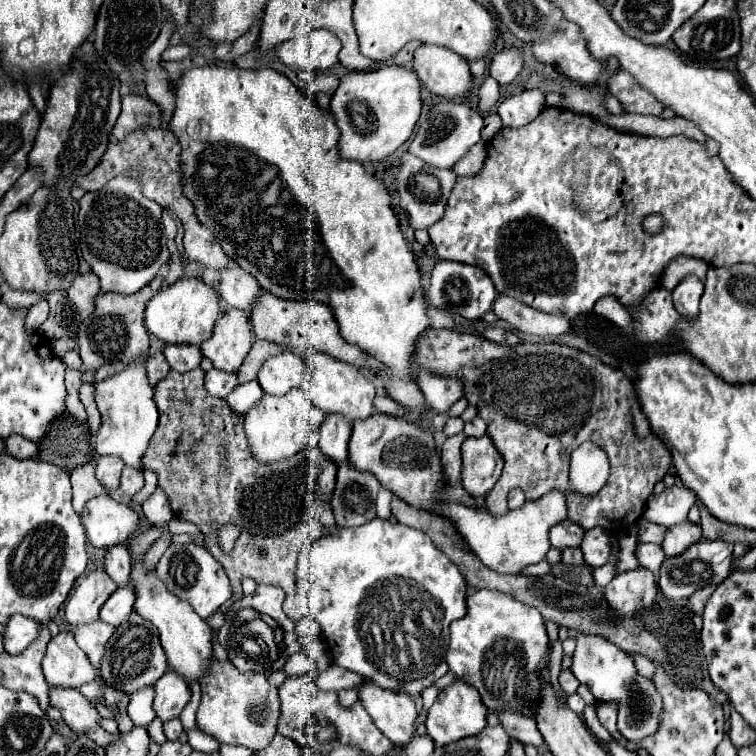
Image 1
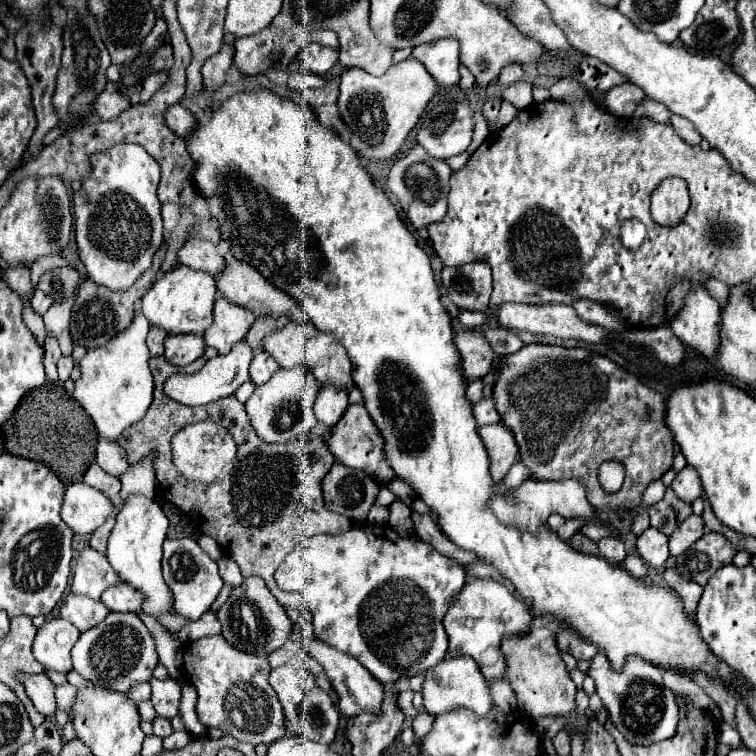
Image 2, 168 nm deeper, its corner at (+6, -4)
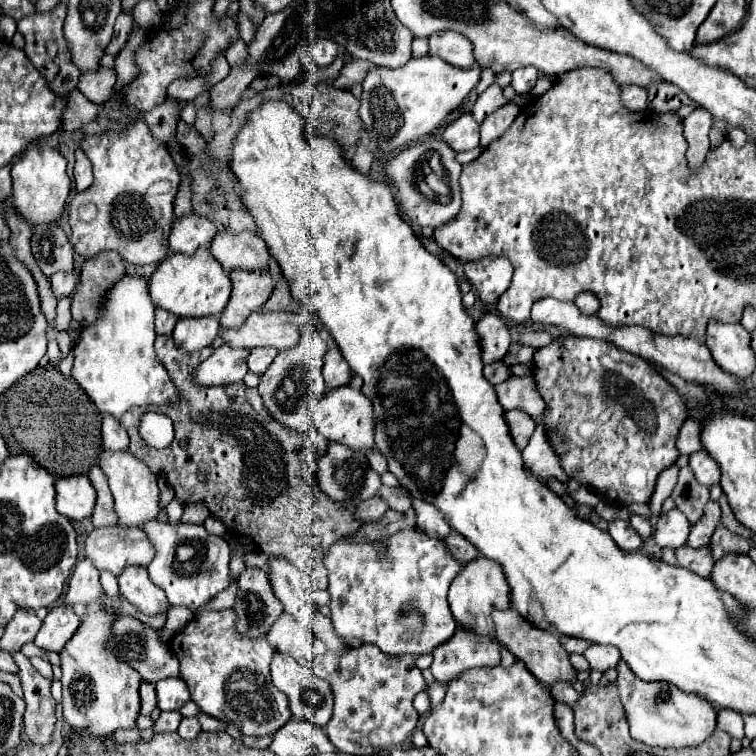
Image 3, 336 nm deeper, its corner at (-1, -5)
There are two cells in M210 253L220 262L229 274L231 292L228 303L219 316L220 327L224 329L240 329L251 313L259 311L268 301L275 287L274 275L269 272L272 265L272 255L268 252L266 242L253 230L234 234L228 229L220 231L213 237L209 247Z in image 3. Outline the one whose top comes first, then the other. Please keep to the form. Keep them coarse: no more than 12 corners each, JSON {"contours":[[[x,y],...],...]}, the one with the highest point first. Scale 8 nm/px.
{"contours":[[[224,229],[209,250],[228,274],[269,272],[266,242],[253,230]],[[271,272],[229,273],[220,327],[240,329],[275,287]]]}

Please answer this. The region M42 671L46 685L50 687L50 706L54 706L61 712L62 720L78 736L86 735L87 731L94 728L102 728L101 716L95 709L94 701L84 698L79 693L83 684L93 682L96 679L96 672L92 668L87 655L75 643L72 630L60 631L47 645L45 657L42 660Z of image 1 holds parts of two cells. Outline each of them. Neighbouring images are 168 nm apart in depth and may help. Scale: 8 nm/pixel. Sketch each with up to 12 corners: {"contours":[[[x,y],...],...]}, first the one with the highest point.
{"contours":[[[72,630],[49,641],[42,671],[50,688],[96,679]],[[50,688],[50,706],[76,735],[102,728],[79,689]]]}

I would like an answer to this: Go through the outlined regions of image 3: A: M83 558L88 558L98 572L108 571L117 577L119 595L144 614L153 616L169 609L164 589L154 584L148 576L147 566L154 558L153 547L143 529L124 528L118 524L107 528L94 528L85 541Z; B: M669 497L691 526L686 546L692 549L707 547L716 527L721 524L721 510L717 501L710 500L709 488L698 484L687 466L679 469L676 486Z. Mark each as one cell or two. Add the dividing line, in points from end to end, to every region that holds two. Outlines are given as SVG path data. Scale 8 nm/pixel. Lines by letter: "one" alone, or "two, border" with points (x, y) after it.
A: two, border (146, 568), (144, 566), (129, 565), (117, 577)
B: two, border (711, 500), (703, 507), (702, 514), (691, 526)

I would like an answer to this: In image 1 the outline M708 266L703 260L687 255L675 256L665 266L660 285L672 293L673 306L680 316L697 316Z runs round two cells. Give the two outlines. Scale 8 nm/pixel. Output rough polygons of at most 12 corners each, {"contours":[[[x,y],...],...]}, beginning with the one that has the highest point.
{"contours":[[[675,256],[660,276],[673,291],[687,275],[704,282],[709,264],[692,256]],[[685,276],[671,292],[677,313],[697,316],[703,281]]]}

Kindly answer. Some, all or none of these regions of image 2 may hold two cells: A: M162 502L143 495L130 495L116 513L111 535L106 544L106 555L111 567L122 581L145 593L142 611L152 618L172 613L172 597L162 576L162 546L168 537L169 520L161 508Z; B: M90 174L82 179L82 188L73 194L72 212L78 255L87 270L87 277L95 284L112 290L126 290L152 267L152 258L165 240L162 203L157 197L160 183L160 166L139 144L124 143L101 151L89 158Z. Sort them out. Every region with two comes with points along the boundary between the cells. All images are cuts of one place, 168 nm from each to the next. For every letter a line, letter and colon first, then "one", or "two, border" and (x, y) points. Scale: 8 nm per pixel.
A: one
B: one

